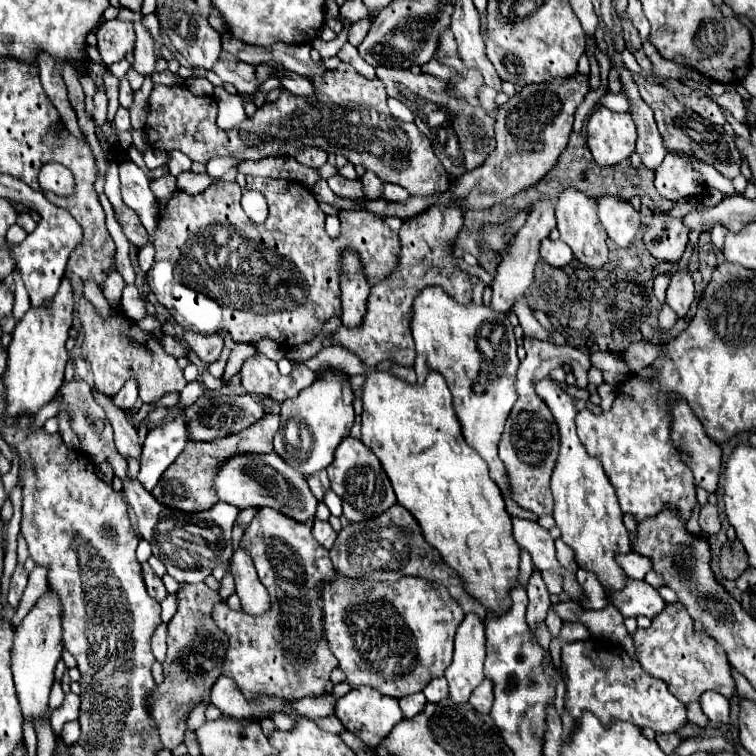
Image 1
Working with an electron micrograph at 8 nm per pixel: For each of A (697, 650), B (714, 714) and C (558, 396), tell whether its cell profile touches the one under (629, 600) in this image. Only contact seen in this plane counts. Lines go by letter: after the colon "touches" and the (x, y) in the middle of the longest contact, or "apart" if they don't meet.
A: touches (658, 613)
B: apart
C: touches (618, 589)

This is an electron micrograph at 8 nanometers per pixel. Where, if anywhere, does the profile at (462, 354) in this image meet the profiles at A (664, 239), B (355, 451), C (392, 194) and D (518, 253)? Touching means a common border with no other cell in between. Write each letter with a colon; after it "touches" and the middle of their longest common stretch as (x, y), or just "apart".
A: apart
B: apart
C: apart
D: touches (496, 310)

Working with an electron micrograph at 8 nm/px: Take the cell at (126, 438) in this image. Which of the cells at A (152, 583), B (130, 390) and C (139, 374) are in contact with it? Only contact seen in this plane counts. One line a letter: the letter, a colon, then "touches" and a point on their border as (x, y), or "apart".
A: apart
B: touches (116, 405)
C: touches (102, 393)

